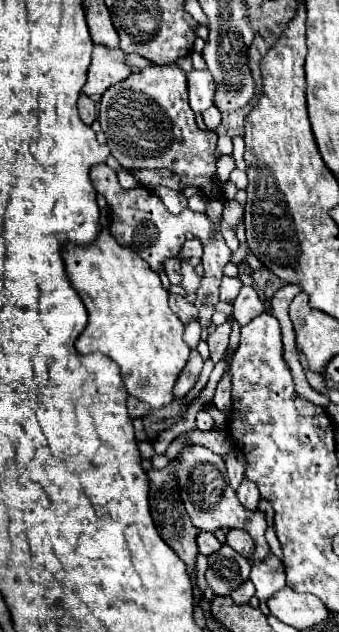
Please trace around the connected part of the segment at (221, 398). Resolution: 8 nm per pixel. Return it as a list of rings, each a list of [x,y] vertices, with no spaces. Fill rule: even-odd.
[[[225,372],[225,376],[221,378],[221,382],[217,384],[215,396],[213,396],[213,404],[223,414],[229,414],[231,412],[231,378],[229,378],[229,372]]]

